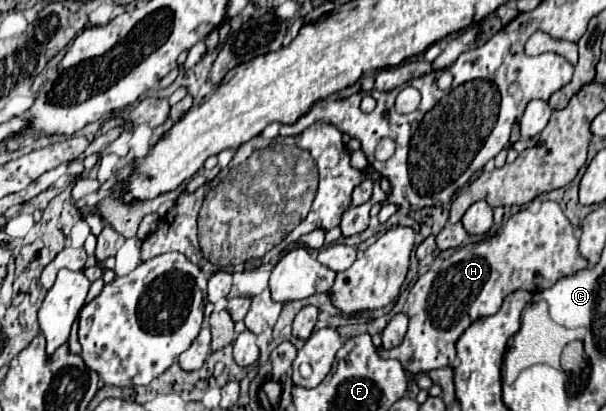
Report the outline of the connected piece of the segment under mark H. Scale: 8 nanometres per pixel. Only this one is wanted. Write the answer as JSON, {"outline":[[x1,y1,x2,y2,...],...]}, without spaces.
{"outline":[[542,202,538,212,522,210,514,214,492,238,458,248,450,258,442,260,440,270,436,272,428,270,416,280,414,288,408,294,408,302,406,302,406,314,410,318,410,326,404,336,404,342,398,348,392,348,390,352,380,348,380,356,398,360,402,368,410,374,420,374,420,372,430,372,436,368,450,366,456,358,456,340,460,338,460,334,474,320,496,314,502,306,502,300,508,294,516,290,542,292,550,288,552,284,556,284,560,278,570,276,586,266,588,266,588,260,582,258,578,252,578,238,574,236,574,230,568,218,564,216,562,208,556,202]]}

